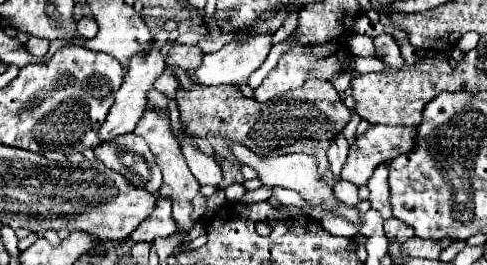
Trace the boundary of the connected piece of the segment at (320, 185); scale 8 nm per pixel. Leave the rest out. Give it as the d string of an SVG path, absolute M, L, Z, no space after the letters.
M229 143L229 151L233 153L233 157L241 163L241 165L249 165L257 171L257 179L267 185L267 187L287 187L297 191L311 207L313 211L309 213L315 219L321 219L323 215L339 215L345 217L349 221L359 221L361 219L361 211L357 207L349 207L345 203L341 203L335 193L333 187L327 185L327 181L323 179L323 175L319 173L317 167L317 159L313 155L305 155L305 153L293 153L293 155L281 155L281 157L257 157L255 153L251 153L251 149L247 149L245 145L239 143Z

